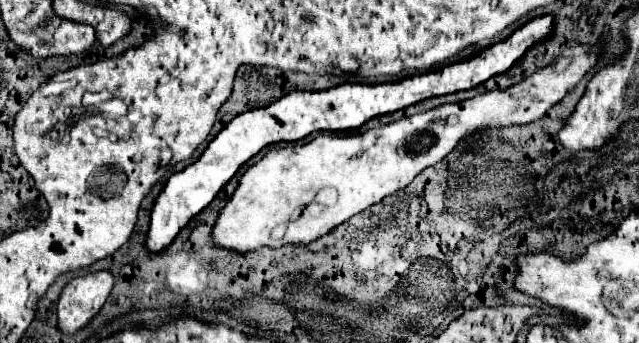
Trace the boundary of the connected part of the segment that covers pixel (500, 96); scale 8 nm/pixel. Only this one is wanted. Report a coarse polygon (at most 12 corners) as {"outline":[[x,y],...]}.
{"outline":[[603,43],[507,89],[271,149],[221,209],[235,253],[311,243],[481,129],[541,119]]}

